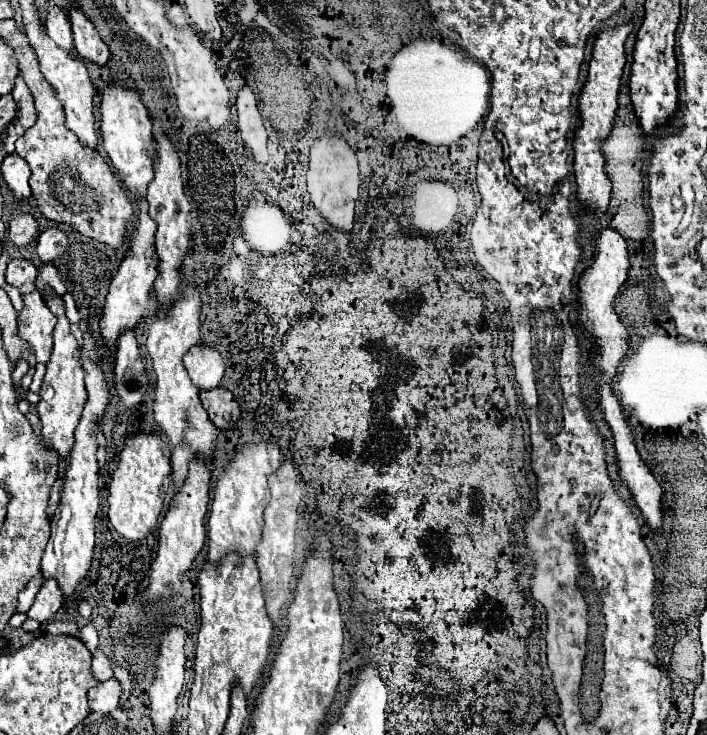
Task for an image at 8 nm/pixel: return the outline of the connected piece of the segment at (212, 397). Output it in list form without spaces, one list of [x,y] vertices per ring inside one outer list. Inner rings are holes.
[[[216,388],[216,390],[200,392],[200,400],[218,430],[234,428],[234,424],[240,418],[240,408],[228,390]]]

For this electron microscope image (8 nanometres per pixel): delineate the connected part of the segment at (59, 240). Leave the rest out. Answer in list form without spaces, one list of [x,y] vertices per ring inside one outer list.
[[[46,228],[36,244],[36,252],[38,258],[44,262],[52,262],[54,258],[58,258],[60,254],[64,254],[68,250],[70,242],[68,242],[68,234],[60,228]]]

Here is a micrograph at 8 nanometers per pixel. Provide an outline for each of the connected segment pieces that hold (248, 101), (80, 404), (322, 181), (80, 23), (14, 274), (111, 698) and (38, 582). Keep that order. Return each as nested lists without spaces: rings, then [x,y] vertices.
[[[244,86],[238,92],[236,110],[238,110],[238,128],[242,134],[242,140],[254,152],[254,160],[268,162],[268,148],[266,148],[268,134],[262,126],[262,116],[258,112],[254,92],[248,86]]]
[[[52,288],[44,290],[44,302],[46,306],[56,314],[58,322],[54,328],[54,348],[52,348],[52,356],[46,364],[46,376],[42,380],[40,386],[40,402],[38,402],[38,418],[42,422],[42,446],[50,452],[56,452],[60,460],[64,460],[66,464],[70,462],[70,452],[74,446],[74,430],[78,426],[80,414],[84,410],[86,404],[86,388],[84,388],[84,368],[80,362],[80,346],[76,342],[76,338],[70,332],[70,322],[64,314],[64,300],[62,296],[58,296]]]
[[[322,136],[314,142],[310,150],[308,192],[314,208],[330,222],[330,226],[344,234],[352,232],[354,202],[358,198],[358,160],[342,136]]]
[[[70,10],[70,22],[72,22],[72,34],[74,34],[74,46],[80,58],[94,62],[96,66],[104,68],[108,64],[108,46],[100,40],[96,28],[92,22],[78,10]]]
[[[10,260],[6,268],[6,282],[10,286],[16,286],[22,294],[30,294],[36,290],[36,274],[38,268],[30,260]]]
[[[116,678],[108,682],[100,682],[98,686],[88,690],[88,706],[90,712],[102,712],[102,714],[112,714],[118,708],[120,700],[120,682]]]
[[[38,574],[38,578],[34,578],[34,582],[30,584],[30,588],[26,590],[26,592],[22,592],[22,594],[18,594],[18,612],[28,612],[28,608],[32,606],[32,602],[34,602],[34,598],[36,598],[36,594],[38,594],[38,590],[40,590],[40,586],[42,586],[42,574]]]

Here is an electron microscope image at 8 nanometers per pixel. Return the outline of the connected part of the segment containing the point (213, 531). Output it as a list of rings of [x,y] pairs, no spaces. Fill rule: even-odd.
[[[250,444],[244,446],[218,478],[214,500],[210,504],[208,518],[208,560],[210,564],[220,562],[226,554],[236,552],[240,556],[254,556],[256,546],[262,540],[264,508],[270,502],[268,478],[282,464],[282,454],[276,444]]]

